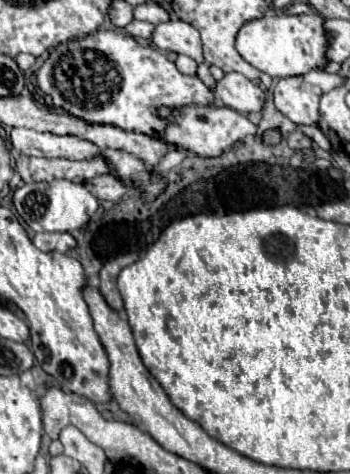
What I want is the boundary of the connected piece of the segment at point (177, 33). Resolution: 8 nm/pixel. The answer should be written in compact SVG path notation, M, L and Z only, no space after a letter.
M174 18L170 22L158 24L156 30L152 32L152 42L166 52L176 52L176 54L186 54L194 58L198 64L204 62L202 58L202 40L198 30L194 26Z

